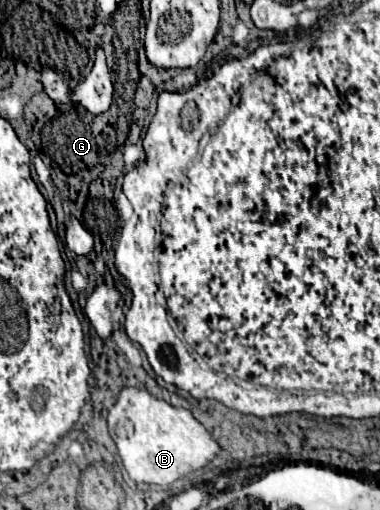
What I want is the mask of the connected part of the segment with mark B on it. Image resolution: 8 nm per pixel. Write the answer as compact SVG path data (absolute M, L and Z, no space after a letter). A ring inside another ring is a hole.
M123 387L107 421L123 467L135 483L169 487L173 481L207 467L219 453L217 441L191 415L191 411L159 401L143 389Z

